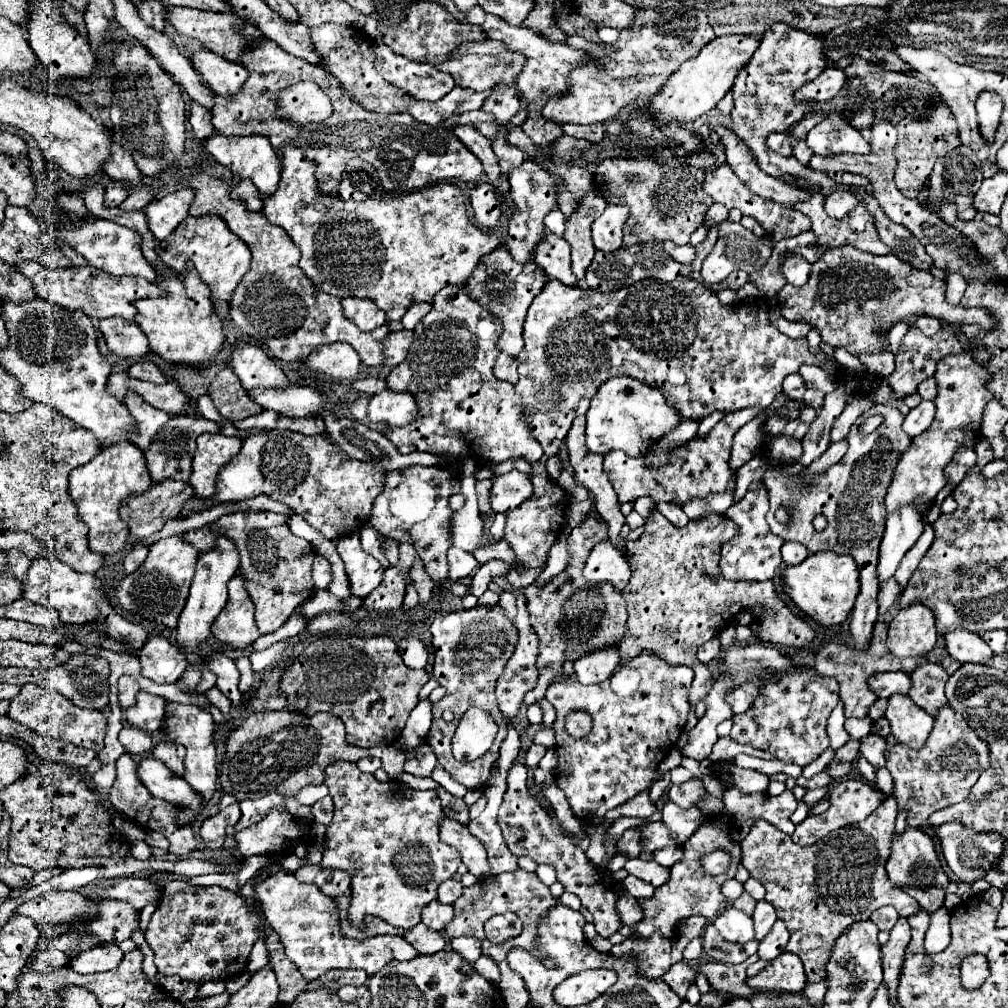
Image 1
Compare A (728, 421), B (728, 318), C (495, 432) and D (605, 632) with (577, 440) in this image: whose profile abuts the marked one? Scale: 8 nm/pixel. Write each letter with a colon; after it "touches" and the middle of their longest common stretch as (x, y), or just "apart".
A: touches (608, 477)
B: touches (570, 429)
C: apart
D: touches (604, 520)

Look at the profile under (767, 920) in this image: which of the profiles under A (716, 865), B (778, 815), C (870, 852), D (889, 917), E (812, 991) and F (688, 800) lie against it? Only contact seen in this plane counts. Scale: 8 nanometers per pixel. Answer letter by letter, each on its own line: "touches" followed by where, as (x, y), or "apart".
A: apart
B: apart
C: touches (772, 906)
D: apart
E: apart
F: apart

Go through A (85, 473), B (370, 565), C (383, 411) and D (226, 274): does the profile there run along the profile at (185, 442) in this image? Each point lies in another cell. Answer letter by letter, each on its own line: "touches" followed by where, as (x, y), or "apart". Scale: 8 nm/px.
A: touches (147, 466)
B: apart
C: apart
D: apart

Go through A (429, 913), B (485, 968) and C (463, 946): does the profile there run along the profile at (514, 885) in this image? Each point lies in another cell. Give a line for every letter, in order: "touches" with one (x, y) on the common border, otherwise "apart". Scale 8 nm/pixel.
A: touches (450, 919)
B: touches (490, 958)
C: touches (472, 936)

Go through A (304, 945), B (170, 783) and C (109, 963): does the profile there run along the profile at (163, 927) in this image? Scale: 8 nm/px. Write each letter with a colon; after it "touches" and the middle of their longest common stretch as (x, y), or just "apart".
A: touches (262, 915)
B: apart
C: apart

